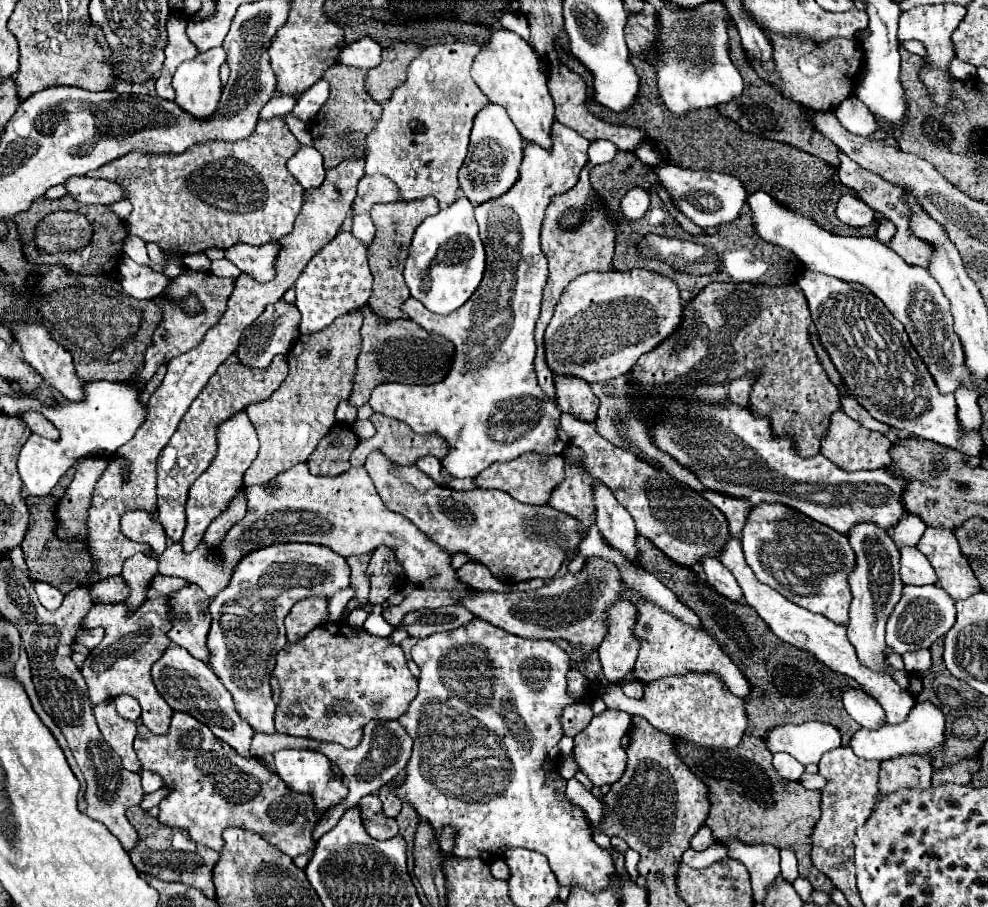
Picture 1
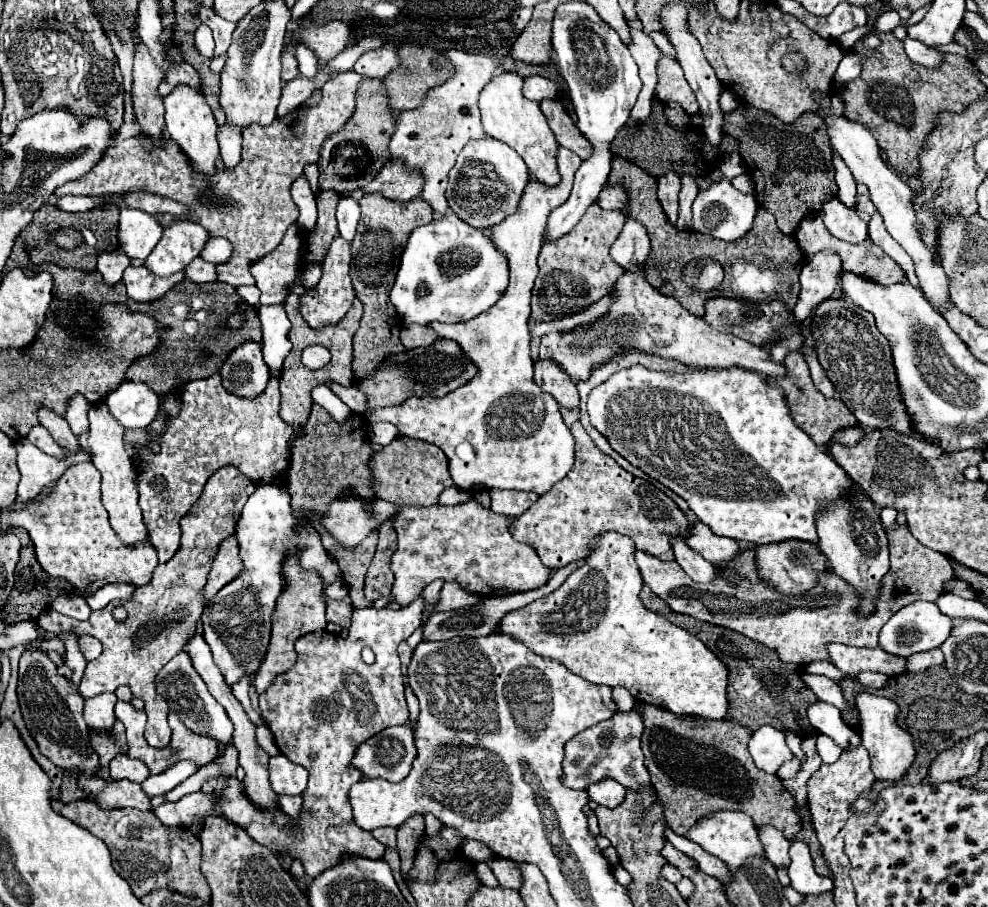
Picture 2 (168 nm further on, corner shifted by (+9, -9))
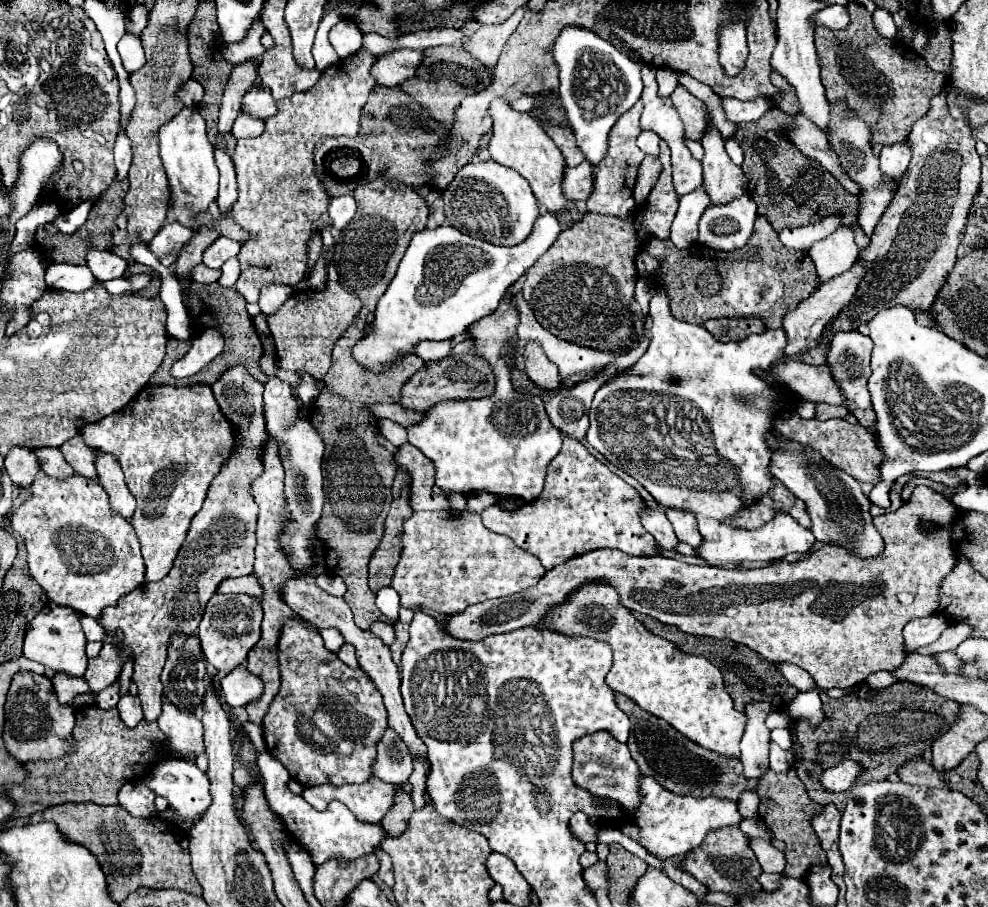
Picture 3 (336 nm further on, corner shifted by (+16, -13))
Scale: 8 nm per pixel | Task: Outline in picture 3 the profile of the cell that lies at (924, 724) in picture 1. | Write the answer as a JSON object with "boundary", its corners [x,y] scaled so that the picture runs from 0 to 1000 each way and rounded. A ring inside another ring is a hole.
{"boundary":[[[828,760],[808,764],[800,773],[796,784],[798,784],[800,793],[816,791],[816,793],[820,793],[822,799],[830,799],[834,795],[834,784],[832,784],[832,773],[830,773],[830,766],[828,766]]]}

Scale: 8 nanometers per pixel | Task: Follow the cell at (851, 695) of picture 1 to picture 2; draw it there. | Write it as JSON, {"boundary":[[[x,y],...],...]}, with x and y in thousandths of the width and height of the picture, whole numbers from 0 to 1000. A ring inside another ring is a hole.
{"boundary":[[[813,742],[811,746],[821,757],[821,762],[827,766],[829,773],[841,775],[849,784],[861,784],[861,777],[857,775],[857,771],[853,768],[851,757],[845,751],[841,751],[839,746],[833,746],[833,744],[819,744],[819,742]]]}

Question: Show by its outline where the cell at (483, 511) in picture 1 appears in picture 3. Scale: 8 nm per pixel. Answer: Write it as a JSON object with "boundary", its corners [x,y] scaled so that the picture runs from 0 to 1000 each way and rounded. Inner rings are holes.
{"boundary":[[[423,563],[409,577],[407,601],[409,605],[397,638],[397,647],[405,654],[407,667],[415,671],[429,667],[433,671],[460,678],[480,665],[514,658],[518,654],[530,652],[532,647],[540,647],[553,632],[540,612],[528,607],[522,599],[518,599],[518,594],[492,583],[486,568],[476,563]]]}

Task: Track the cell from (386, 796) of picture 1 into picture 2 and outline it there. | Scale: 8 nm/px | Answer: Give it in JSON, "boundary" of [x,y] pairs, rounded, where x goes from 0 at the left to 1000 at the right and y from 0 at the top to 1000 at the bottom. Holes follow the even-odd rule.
{"boundary":[[[384,912],[384,914],[380,914],[378,916],[378,921],[380,921],[380,925],[382,927],[386,927],[390,934],[398,934],[400,932],[400,912]]]}

